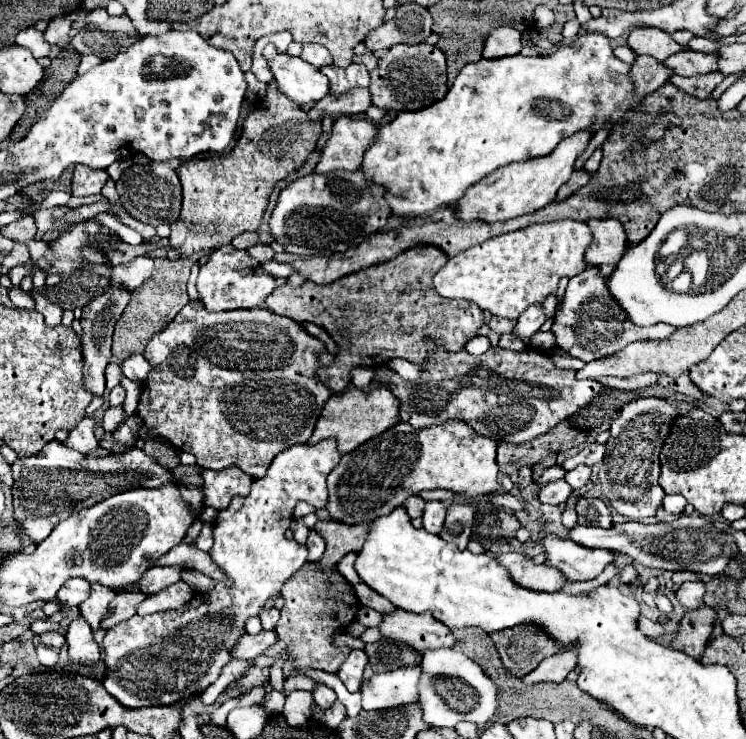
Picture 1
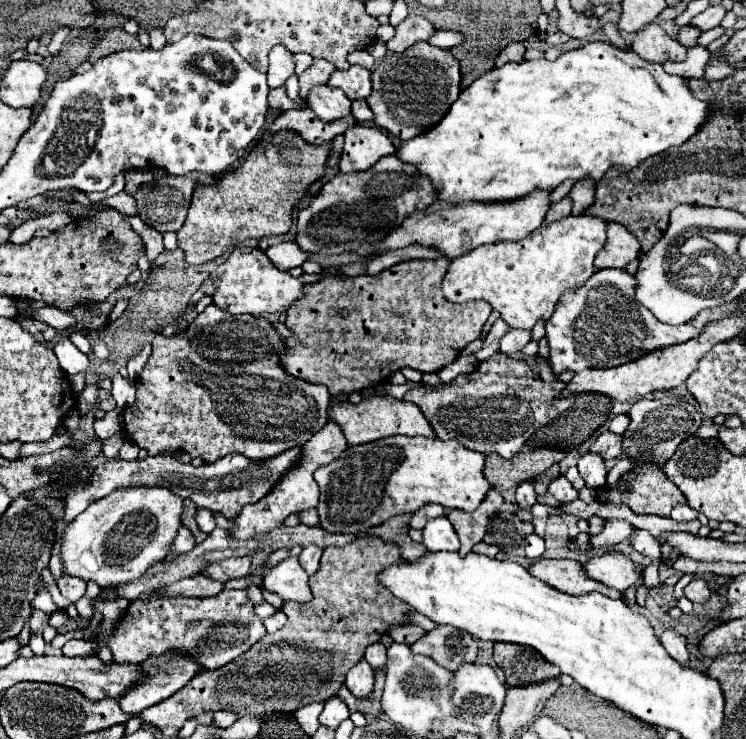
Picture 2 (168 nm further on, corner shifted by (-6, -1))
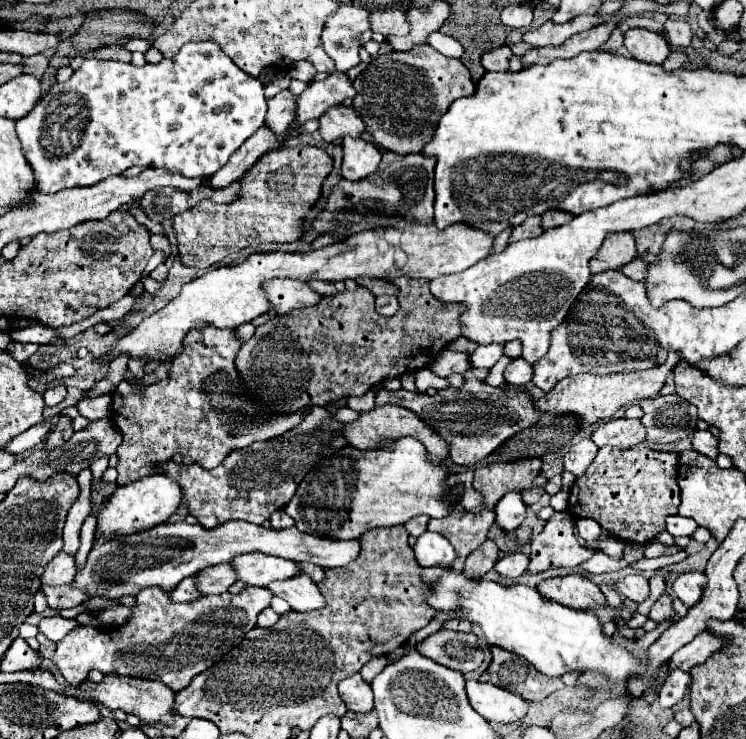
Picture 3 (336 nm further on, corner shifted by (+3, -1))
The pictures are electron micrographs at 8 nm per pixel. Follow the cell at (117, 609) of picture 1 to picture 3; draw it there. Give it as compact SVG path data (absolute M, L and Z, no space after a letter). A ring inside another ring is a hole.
M218 564L218 566L210 566L202 572L196 574L196 588L208 596L208 594L222 594L226 592L234 582L238 582L236 578L236 570L232 570L232 564Z

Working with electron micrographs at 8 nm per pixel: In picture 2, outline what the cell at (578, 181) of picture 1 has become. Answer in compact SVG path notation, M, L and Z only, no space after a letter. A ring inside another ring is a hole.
M565 196L565 198L561 198L559 202L551 204L551 208L549 208L547 216L545 216L545 224L549 224L549 222L555 222L555 220L561 220L561 218L569 216L569 214L571 214L571 208L573 208L573 200L571 200L569 196Z

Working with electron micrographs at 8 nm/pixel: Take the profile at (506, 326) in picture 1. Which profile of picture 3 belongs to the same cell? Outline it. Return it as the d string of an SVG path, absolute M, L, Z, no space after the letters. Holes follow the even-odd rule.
M444 348L444 354L440 354L440 358L436 358L436 362L428 368L442 378L448 378L450 374L464 374L468 370L468 354L458 354Z

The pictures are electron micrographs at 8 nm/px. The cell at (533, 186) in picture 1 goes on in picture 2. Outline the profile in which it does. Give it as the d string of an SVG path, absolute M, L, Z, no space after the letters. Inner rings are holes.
M531 190L529 194L525 194L525 198L517 198L517 202L457 202L457 206L453 206L451 202L445 200L435 200L429 208L425 208L423 212L415 212L411 214L399 228L395 228L375 252L385 252L385 250L397 250L397 248L405 248L409 244L423 244L423 246L435 246L439 250L443 250L447 254L449 260L481 246L481 244L491 244L491 242L499 242L499 240L521 240L525 238L529 232L533 232L535 228L539 228L543 224L543 218L549 210L551 204L551 190Z

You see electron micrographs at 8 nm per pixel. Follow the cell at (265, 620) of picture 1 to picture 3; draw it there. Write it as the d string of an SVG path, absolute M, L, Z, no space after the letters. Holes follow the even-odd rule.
M266 608L262 614L258 614L258 626L260 628L270 628L278 622L278 618L280 618L280 614L276 614L272 608Z

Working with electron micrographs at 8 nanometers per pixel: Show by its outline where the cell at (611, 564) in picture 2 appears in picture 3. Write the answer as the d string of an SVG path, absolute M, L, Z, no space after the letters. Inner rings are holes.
M630 574L622 580L618 580L616 588L630 600L634 602L644 602L650 596L650 588L648 588L648 580L642 574Z

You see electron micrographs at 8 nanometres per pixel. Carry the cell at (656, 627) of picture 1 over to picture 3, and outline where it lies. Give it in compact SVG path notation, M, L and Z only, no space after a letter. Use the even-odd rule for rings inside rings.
M672 670L670 676L664 680L660 694L658 694L658 702L662 708L674 708L676 704L682 702L682 698L686 696L686 688L690 684L690 674L682 672L682 670Z

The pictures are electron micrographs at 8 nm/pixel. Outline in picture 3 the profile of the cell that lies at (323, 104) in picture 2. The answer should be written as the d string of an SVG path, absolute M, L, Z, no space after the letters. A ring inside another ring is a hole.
M334 106L320 118L320 134L328 144L334 144L344 136L360 138L364 134L364 122L352 108Z

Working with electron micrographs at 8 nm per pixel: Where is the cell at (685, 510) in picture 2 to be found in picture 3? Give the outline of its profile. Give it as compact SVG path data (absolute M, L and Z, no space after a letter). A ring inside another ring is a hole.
M668 516L666 518L666 532L672 536L692 536L692 532L698 528L698 524L692 518L682 518L682 516Z

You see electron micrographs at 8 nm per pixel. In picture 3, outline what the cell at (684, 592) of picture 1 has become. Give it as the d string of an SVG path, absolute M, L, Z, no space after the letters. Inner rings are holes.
M684 572L674 580L672 590L688 608L692 608L702 598L704 586L706 586L706 576L702 572Z

